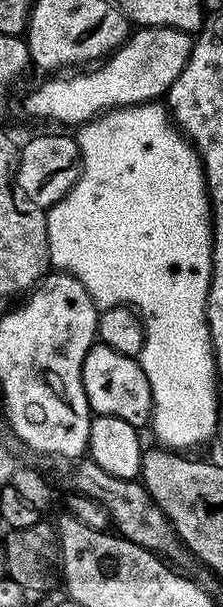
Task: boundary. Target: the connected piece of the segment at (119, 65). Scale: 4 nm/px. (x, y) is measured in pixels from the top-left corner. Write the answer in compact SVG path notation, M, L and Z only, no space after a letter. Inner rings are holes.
M170 26L134 29L119 49L113 51L96 68L86 69L89 70L86 74L73 74L70 78L46 77L49 78L46 82L39 83L26 96L25 110L49 122L62 122L65 125L62 127L77 128L106 110L115 110L118 106L137 106L140 102L160 99L168 95L175 80L179 80L193 51L194 41L190 31L176 30Z

